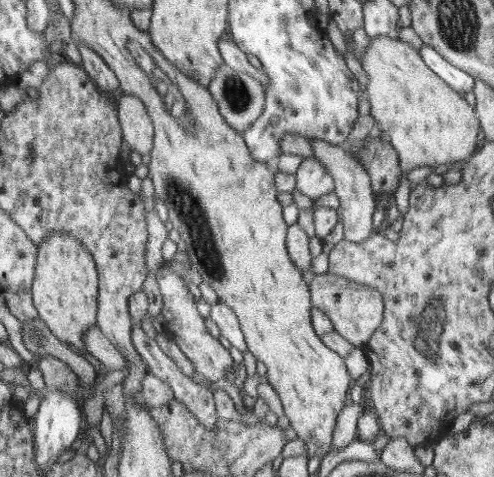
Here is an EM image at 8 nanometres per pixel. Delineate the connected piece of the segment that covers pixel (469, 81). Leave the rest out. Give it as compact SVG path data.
M423 45L419 53L430 69L442 77L442 80L445 80L446 84L454 90L464 94L472 92L476 80L470 73L446 61L436 49L430 46Z

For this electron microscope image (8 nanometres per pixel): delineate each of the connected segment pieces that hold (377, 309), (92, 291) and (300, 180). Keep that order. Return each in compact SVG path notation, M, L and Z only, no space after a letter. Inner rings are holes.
M332 272L309 277L308 285L312 293L313 306L322 309L333 321L334 328L354 346L363 348L374 331L381 326L385 304L384 297L378 289L336 276Z
M60 232L48 234L48 238L37 245L37 253L37 266L33 280L33 304L36 306L39 318L62 342L68 342L74 348L86 350L84 335L88 328L97 326L97 305L100 295L100 274L97 272L97 264L92 254L82 244L82 240L70 237L68 234L60 234Z
M315 156L303 159L295 172L296 188L316 200L335 190L333 176Z

